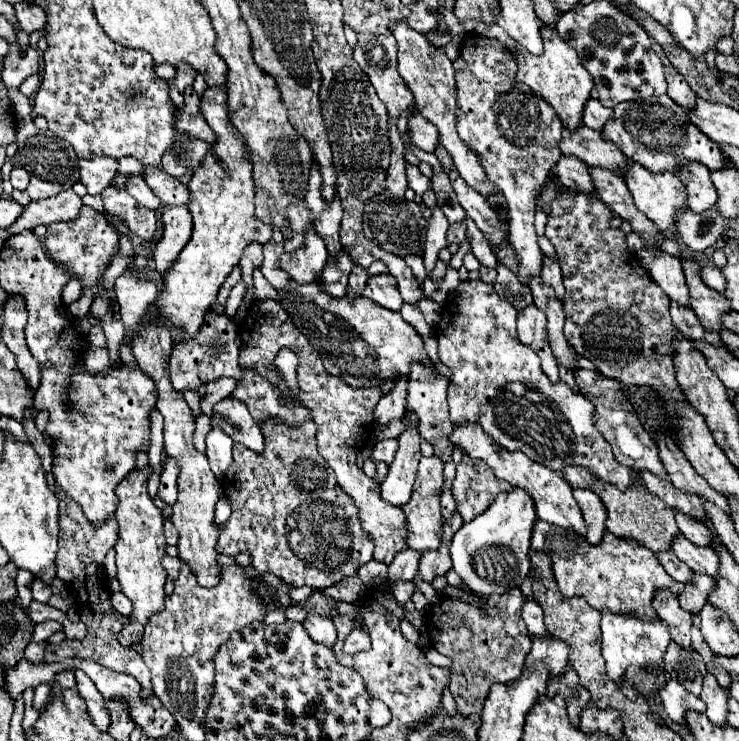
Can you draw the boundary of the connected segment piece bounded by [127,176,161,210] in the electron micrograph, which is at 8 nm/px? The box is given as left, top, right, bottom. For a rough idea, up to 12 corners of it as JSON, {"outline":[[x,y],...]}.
{"outline":[[129,176],[127,192],[143,206],[157,210],[161,200],[141,176]]}

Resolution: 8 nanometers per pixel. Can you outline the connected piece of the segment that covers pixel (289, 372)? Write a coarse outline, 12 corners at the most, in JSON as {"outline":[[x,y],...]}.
{"outline":[[281,350],[277,372],[287,380],[293,396],[297,394],[297,356]]}

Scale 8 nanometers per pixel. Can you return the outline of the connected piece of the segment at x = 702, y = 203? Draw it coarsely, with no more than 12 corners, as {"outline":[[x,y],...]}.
{"outline":[[683,164],[687,206],[701,214],[717,202],[709,168]]}

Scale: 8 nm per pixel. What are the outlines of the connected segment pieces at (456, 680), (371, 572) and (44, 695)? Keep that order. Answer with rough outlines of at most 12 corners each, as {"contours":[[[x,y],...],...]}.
{"contours":[[[519,588],[425,610],[451,658],[459,714],[521,676],[531,636]],[[371,560],[357,576],[365,586],[377,586],[387,578],[387,566]],[[49,684],[35,688],[35,710],[41,710],[49,700]]]}

